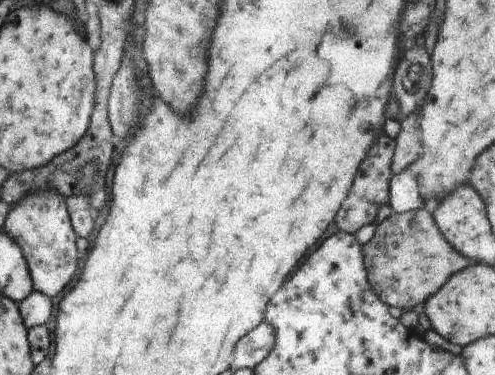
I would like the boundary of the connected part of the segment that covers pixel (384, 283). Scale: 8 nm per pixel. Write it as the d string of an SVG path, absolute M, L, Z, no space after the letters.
M424 207L408 212L394 212L379 225L377 224L374 236L368 243L362 245L362 254L373 291L382 302L388 306L400 307L402 311L421 309L423 303L435 295L454 274L465 270L471 264L477 263L458 252L446 240L446 236L439 231L434 216Z

